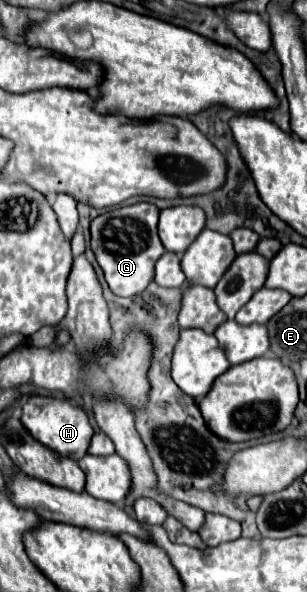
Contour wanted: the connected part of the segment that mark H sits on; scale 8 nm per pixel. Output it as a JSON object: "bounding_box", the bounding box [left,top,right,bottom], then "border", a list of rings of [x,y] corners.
{"bounding_box":[20,396,94,462],"border":[[[30,396],[22,406],[20,422],[24,424],[24,428],[28,428],[34,440],[54,450],[56,454],[68,456],[70,460],[76,460],[76,462],[86,454],[90,438],[94,434],[88,422],[88,416],[82,408],[74,408],[68,400],[54,400],[50,396]]]}

